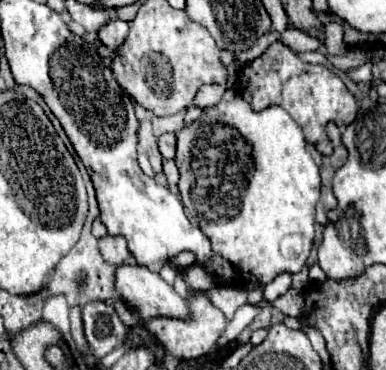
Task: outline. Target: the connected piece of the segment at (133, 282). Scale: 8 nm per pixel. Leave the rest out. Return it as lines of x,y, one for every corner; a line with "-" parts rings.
122,264
116,270
116,292
138,310
142,320
148,318
178,318
178,320
190,320
190,308
188,302
170,286
166,284
158,274
144,270
144,266
128,266

